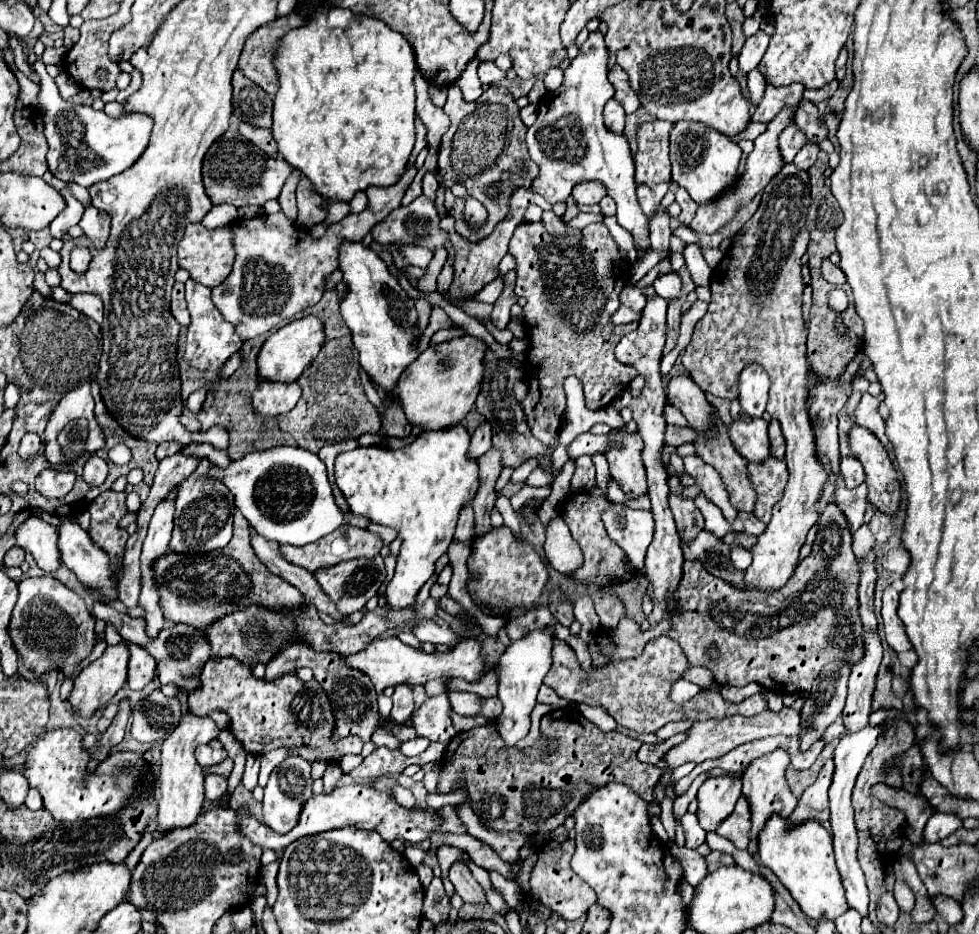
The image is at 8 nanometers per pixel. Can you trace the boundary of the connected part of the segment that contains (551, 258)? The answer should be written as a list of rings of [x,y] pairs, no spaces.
[[[521,222],[509,242],[509,254],[517,260],[515,272],[517,272],[517,282],[515,282],[515,294],[523,296],[527,304],[523,306],[525,322],[527,322],[527,334],[531,338],[531,350],[527,352],[527,366],[525,366],[525,380],[529,384],[529,396],[521,402],[527,422],[533,430],[533,434],[545,444],[545,446],[555,446],[557,444],[557,430],[561,426],[563,410],[565,410],[565,392],[563,392],[563,380],[567,376],[577,376],[583,384],[585,390],[585,404],[589,410],[603,408],[611,404],[619,390],[625,388],[635,376],[635,368],[617,362],[613,350],[617,342],[629,334],[631,330],[637,328],[637,322],[629,324],[619,324],[613,326],[609,322],[609,316],[617,310],[619,306],[619,292],[627,284],[629,274],[629,264],[621,260],[617,244],[613,236],[609,234],[605,224],[589,224],[583,230],[583,244],[577,240],[567,240],[565,246],[561,242],[555,242],[553,236],[547,234],[545,226],[541,222]]]

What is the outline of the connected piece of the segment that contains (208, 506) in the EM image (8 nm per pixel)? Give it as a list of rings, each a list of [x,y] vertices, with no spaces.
[[[201,458],[195,472],[179,486],[177,508],[175,508],[175,528],[173,528],[173,538],[169,542],[171,550],[207,552],[213,548],[223,548],[231,540],[235,502],[233,502],[233,494],[221,480],[207,478],[207,472],[213,466],[215,464],[209,458]]]

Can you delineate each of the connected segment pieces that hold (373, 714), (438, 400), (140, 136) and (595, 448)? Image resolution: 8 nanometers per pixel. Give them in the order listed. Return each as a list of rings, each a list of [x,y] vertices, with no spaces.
[[[295,638],[293,642],[287,642],[285,646],[281,646],[279,652],[271,658],[271,664],[267,664],[265,680],[273,680],[273,678],[277,678],[277,674],[285,674],[285,670],[303,668],[303,666],[313,670],[315,680],[323,686],[323,690],[327,692],[327,696],[331,700],[333,714],[335,714],[335,728],[333,728],[331,740],[339,742],[341,738],[345,738],[349,734],[357,734],[365,742],[369,742],[371,734],[381,724],[381,716],[377,710],[377,690],[373,690],[369,676],[365,676],[365,672],[361,672],[361,670],[347,666],[345,656],[341,656],[337,652],[329,652],[329,650],[317,652],[313,646],[307,646],[303,640],[297,642],[297,638]]]
[[[467,334],[429,346],[425,352],[421,352],[419,358],[405,368],[397,382],[399,402],[409,424],[421,426],[423,432],[429,432],[461,422],[481,390],[483,354],[485,342]]]
[[[39,40],[35,43],[33,51],[37,54],[35,64],[37,64],[37,74],[41,78],[39,108],[43,110],[45,138],[49,142],[49,154],[47,154],[49,170],[63,182],[73,180],[85,188],[91,188],[93,184],[105,182],[113,178],[115,174],[121,174],[127,168],[131,168],[149,144],[153,118],[141,112],[113,118],[113,116],[107,116],[103,110],[93,110],[91,106],[63,100],[57,90],[55,80],[45,72],[45,64],[41,62],[41,54],[45,48]]]
[[[589,432],[577,436],[569,446],[567,446],[567,454],[571,460],[583,456],[583,454],[595,454],[595,452],[605,452],[607,450],[607,436],[593,436]]]

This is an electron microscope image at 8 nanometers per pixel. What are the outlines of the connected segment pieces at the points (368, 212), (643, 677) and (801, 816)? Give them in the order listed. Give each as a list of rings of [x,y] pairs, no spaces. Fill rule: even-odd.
[[[411,166],[397,184],[369,187],[365,192],[369,198],[369,208],[365,208],[361,214],[349,214],[341,222],[331,224],[319,240],[313,240],[309,232],[297,230],[295,224],[291,224],[291,220],[285,218],[283,212],[259,214],[251,220],[231,224],[235,248],[233,270],[219,286],[213,288],[213,302],[221,310],[225,320],[233,324],[233,328],[243,340],[249,340],[287,324],[293,314],[317,304],[325,290],[325,276],[337,270],[339,242],[343,238],[363,240],[363,236],[377,222],[381,222],[391,210],[399,208],[407,186],[415,178],[415,172],[415,166]]]
[[[659,636],[645,646],[639,658],[617,662],[615,666],[607,666],[601,672],[593,670],[589,682],[583,682],[577,656],[571,650],[571,646],[559,638],[553,638],[553,664],[543,682],[551,686],[565,700],[585,702],[591,706],[601,704],[617,720],[617,724],[635,732],[655,732],[671,720],[705,720],[705,718],[723,718],[727,714],[755,716],[767,708],[765,694],[755,694],[739,704],[733,704],[727,702],[715,690],[715,696],[705,696],[705,714],[679,714],[681,708],[669,700],[669,688],[677,678],[681,678],[685,670],[687,670],[687,658],[681,646],[677,646],[677,642],[671,640],[669,636]]]
[[[833,758],[825,760],[817,780],[813,786],[809,786],[803,796],[799,798],[797,810],[789,816],[789,822],[805,822],[805,820],[817,820],[817,822],[825,822],[829,820],[829,786],[833,780]]]

